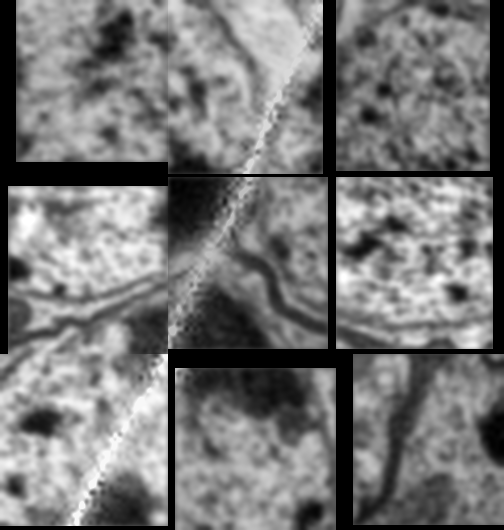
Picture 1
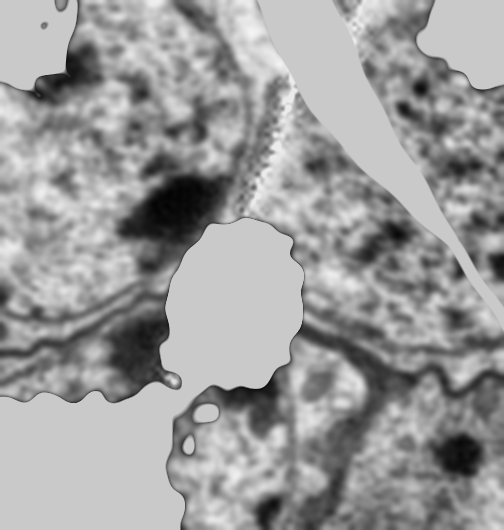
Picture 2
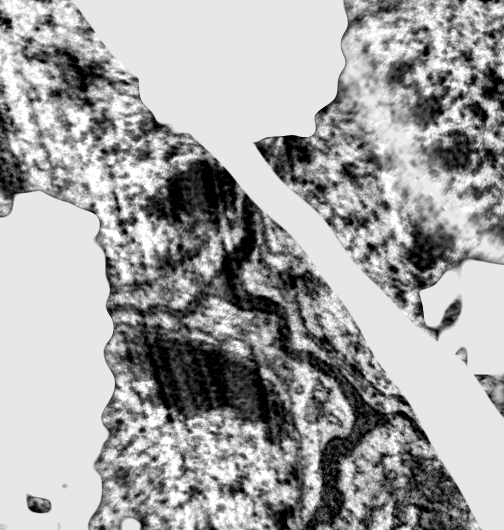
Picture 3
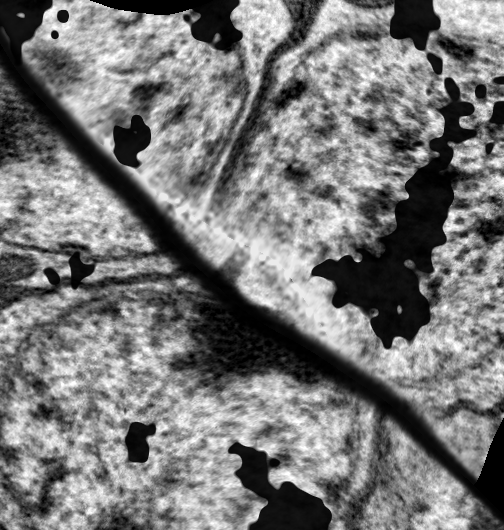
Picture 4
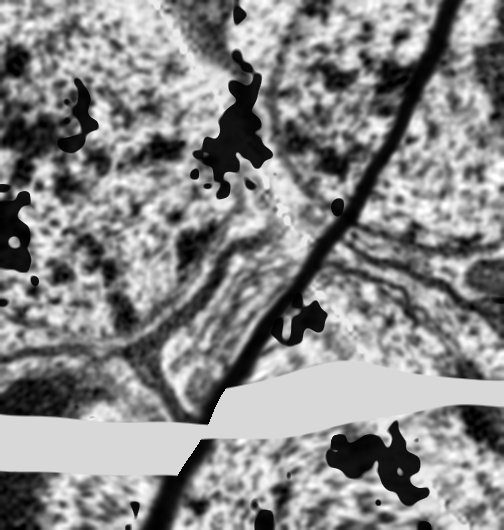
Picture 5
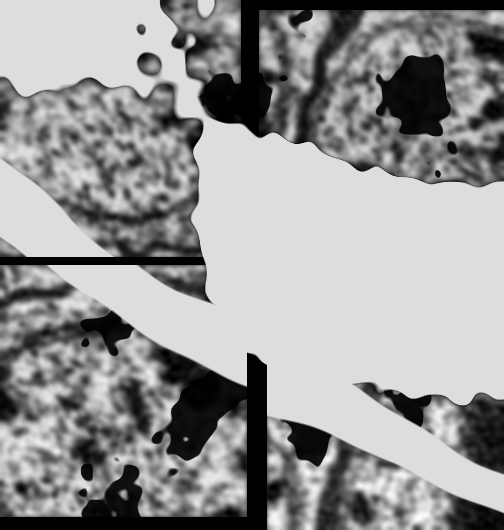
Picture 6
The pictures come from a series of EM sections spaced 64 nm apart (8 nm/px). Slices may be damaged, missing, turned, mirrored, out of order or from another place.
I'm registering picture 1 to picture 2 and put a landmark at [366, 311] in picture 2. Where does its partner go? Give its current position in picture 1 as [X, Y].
[362, 299]

